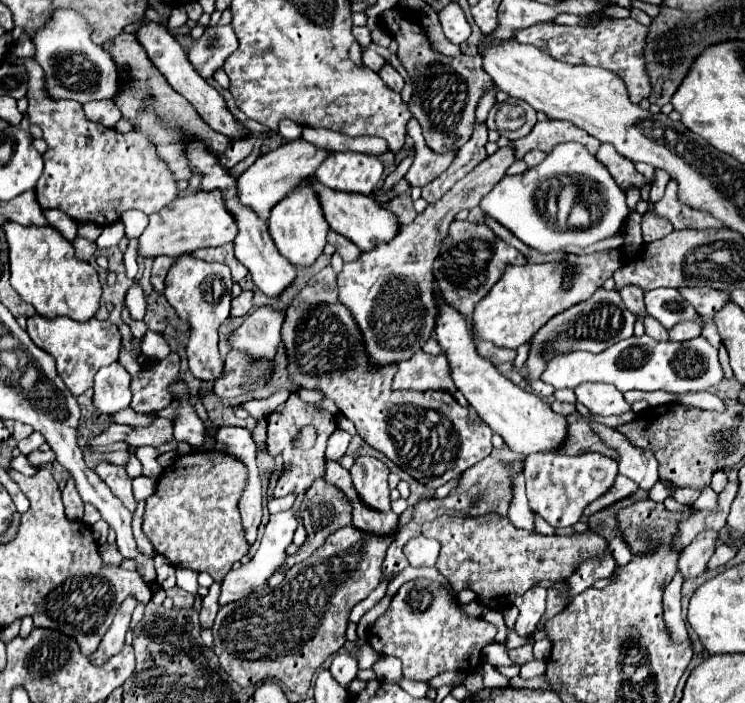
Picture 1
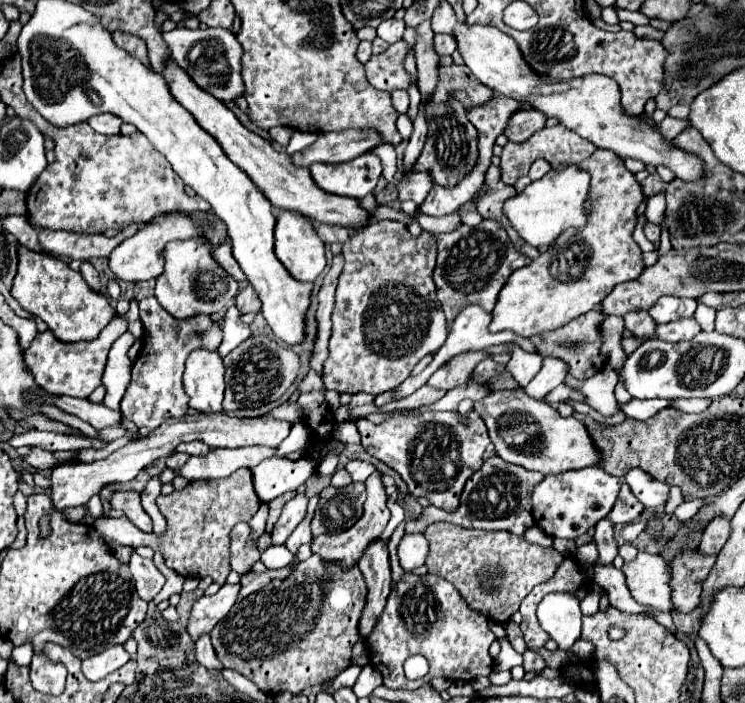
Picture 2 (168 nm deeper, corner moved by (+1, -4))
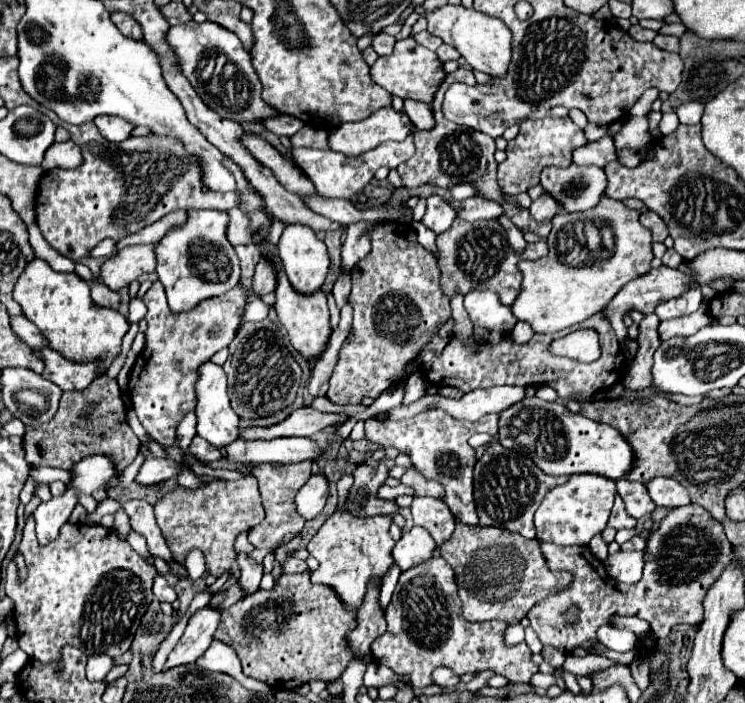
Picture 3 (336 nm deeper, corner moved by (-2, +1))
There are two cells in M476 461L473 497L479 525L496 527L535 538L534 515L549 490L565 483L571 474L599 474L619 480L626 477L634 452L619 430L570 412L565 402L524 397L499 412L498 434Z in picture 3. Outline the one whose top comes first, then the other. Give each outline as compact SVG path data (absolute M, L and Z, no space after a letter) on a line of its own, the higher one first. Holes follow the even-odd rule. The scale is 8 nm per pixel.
M538 396L524 397L520 402L511 404L499 412L498 434L495 438L501 446L509 450L525 454L540 470L550 477L567 477L571 474L599 474L605 478L619 480L626 477L632 463L634 463L634 452L619 430L609 424L604 424L578 414L570 412L565 402L546 401Z
M494 440L476 461L473 470L473 497L479 525L496 527L521 534L526 539L535 538L534 515L549 490L567 481L567 477L550 477L540 470L530 458L518 451L509 450Z

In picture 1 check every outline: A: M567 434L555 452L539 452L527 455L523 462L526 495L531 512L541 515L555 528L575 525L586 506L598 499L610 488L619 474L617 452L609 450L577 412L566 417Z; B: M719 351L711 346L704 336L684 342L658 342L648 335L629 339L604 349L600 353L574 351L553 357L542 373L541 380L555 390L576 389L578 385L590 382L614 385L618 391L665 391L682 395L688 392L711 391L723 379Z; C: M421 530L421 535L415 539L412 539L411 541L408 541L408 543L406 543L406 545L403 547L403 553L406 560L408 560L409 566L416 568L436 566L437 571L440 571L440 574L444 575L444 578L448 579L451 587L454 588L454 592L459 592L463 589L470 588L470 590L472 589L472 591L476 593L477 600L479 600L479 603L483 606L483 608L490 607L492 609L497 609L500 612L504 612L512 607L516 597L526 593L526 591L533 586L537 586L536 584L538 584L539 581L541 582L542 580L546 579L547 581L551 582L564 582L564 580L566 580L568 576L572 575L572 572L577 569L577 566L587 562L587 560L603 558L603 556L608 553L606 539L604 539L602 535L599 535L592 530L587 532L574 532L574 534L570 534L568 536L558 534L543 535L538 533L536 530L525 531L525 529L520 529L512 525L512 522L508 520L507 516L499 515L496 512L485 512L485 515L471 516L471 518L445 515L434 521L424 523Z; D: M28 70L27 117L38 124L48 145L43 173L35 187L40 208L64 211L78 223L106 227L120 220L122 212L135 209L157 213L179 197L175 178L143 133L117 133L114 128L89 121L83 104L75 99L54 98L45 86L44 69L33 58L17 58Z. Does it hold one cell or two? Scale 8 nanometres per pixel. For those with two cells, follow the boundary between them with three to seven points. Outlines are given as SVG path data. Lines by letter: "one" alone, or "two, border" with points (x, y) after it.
A: two, border (554, 452), (574, 455), (579, 452), (597, 451), (616, 460)
B: one
C: two, border (422, 534), (433, 538), (440, 545), (436, 565)
D: one

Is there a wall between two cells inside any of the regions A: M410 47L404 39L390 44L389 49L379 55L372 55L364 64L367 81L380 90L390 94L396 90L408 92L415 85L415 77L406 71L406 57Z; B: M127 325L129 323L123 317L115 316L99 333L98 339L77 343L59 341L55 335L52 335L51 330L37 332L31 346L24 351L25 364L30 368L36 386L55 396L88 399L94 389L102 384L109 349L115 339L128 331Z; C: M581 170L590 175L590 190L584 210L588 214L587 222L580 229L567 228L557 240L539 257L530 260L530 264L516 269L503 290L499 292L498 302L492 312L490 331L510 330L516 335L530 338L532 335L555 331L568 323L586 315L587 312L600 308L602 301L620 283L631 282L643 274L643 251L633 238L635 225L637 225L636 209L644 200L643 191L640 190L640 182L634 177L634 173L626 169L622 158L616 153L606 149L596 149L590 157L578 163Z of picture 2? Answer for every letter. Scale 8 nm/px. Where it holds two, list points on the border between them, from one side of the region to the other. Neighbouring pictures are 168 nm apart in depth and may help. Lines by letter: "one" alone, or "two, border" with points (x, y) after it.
A: one
B: one
C: one

